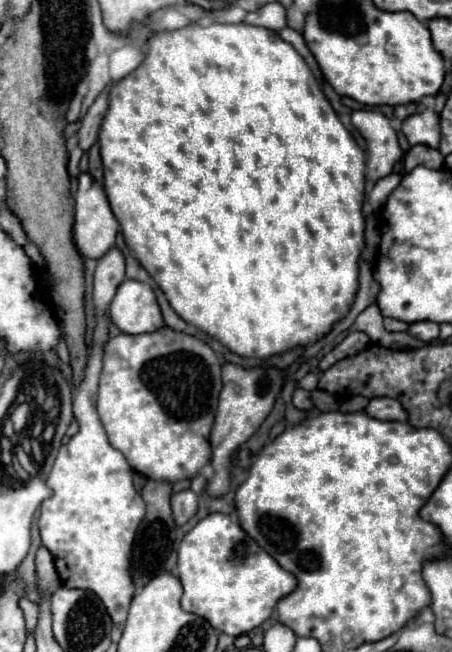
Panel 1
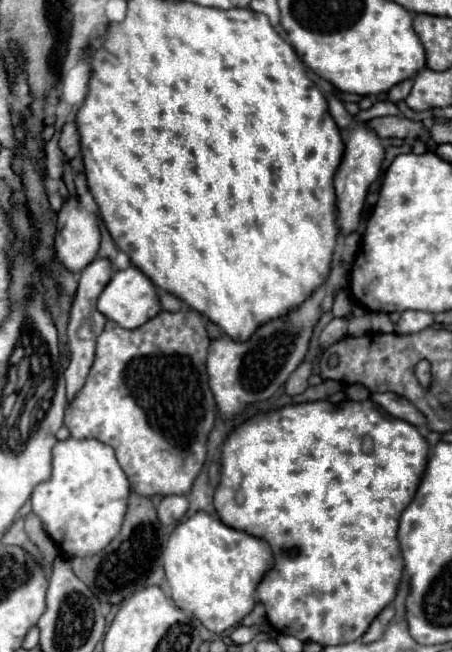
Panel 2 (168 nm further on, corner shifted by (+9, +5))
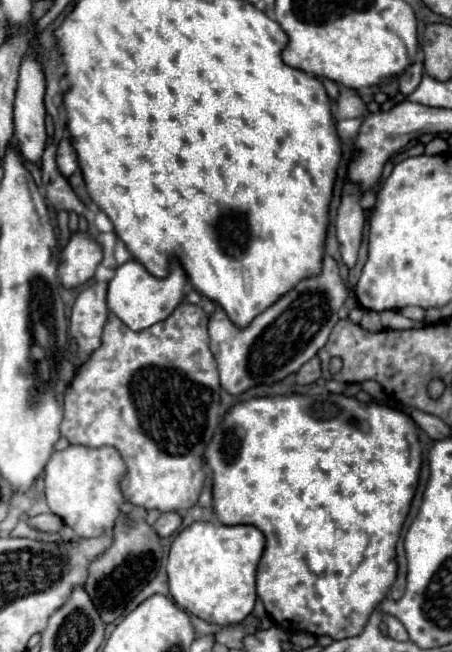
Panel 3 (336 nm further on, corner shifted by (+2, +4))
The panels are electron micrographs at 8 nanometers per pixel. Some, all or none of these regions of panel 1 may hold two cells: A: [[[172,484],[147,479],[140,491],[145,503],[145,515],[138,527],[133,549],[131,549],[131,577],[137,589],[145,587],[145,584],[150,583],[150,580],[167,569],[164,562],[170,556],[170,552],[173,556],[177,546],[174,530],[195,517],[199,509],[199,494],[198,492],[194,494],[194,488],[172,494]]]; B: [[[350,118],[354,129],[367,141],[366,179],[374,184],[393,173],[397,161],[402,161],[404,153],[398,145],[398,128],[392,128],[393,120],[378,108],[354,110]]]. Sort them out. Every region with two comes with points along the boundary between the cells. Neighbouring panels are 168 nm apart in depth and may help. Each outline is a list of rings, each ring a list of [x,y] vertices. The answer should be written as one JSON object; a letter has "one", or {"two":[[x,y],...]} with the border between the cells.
{"A":{"two":[[173,494],[170,497],[170,509],[177,526]]},"B":"one"}

